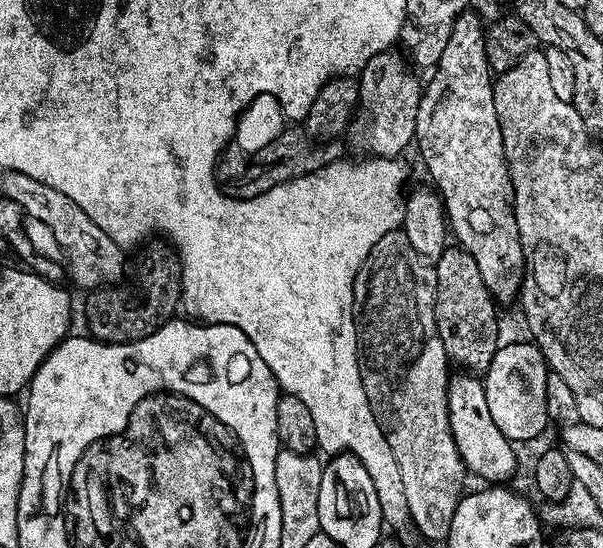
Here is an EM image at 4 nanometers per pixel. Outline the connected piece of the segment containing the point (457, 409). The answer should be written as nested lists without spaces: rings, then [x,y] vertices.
[[[456,373],[448,378],[448,415],[454,444],[462,456],[465,467],[471,473],[473,470],[478,477],[485,478],[485,483],[488,484],[503,483],[508,480],[504,478],[510,477],[516,470],[517,447],[498,430],[498,425],[494,424],[494,417],[487,408],[483,385],[471,386],[465,382],[465,373]]]

